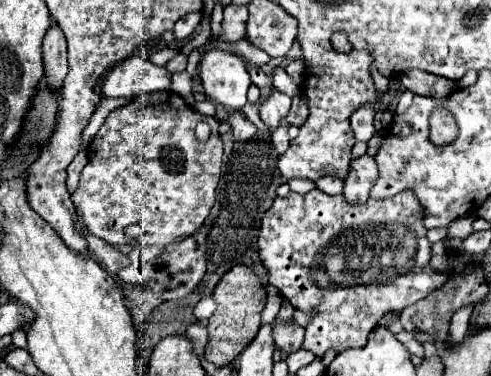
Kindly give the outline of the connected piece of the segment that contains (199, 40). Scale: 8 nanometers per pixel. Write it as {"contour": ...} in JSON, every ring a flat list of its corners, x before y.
{"contour":[[205,17,201,20,202,31,200,34,196,35,192,41,188,42,183,46,181,53,190,55,191,51,203,47,209,40,211,36,210,18]]}

